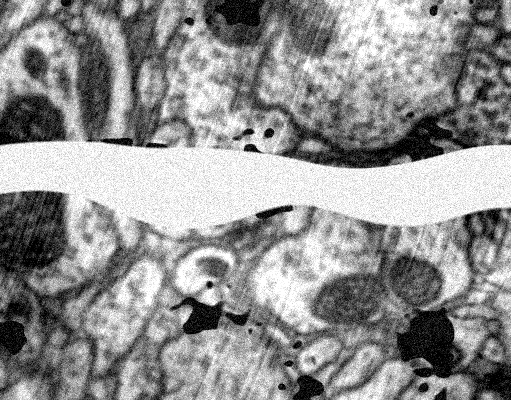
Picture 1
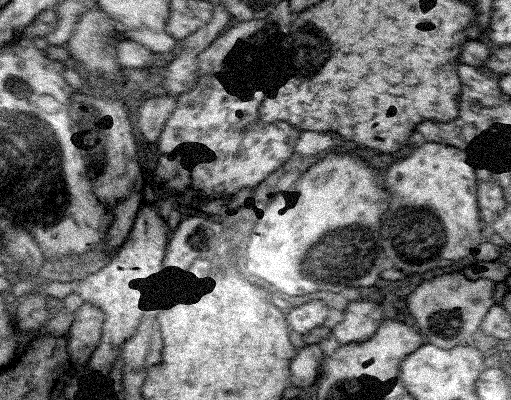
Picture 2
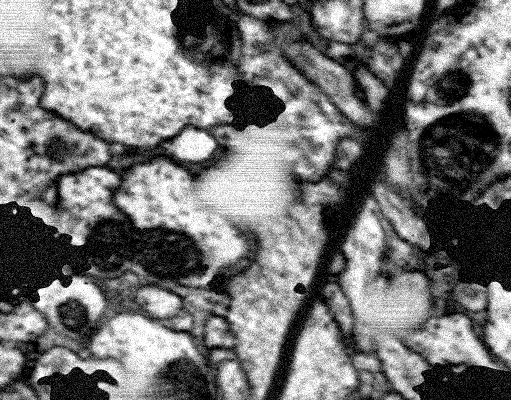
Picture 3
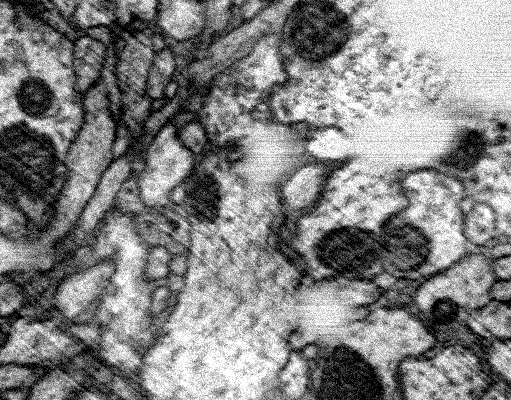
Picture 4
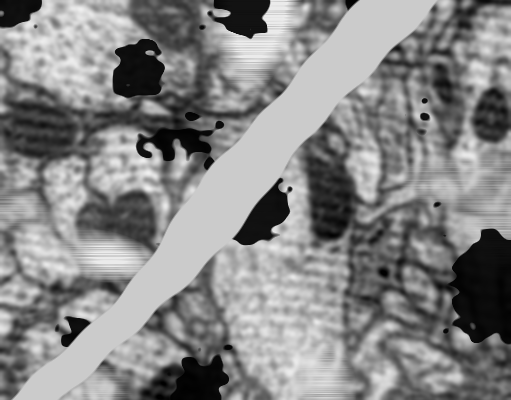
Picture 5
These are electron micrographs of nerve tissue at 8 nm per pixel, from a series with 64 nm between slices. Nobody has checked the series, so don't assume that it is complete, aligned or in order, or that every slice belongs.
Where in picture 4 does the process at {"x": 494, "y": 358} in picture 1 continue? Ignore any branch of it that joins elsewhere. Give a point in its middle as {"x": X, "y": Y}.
{"x": 497, "y": 320}

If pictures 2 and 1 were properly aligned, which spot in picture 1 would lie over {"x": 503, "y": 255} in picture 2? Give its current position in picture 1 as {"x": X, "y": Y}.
{"x": 496, "y": 298}

